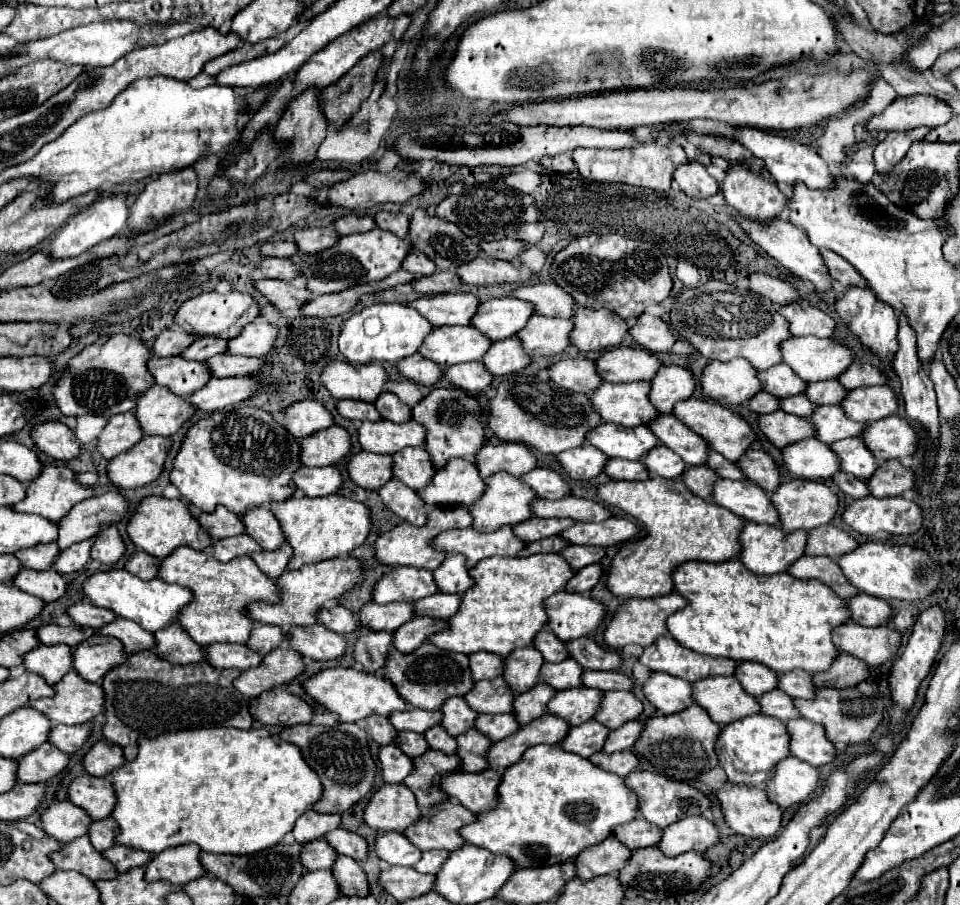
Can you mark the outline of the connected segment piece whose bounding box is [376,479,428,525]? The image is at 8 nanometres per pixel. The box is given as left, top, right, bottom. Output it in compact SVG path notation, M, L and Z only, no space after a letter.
M390 479L390 483L384 483L376 493L380 495L382 503L404 521L412 525L426 523L426 503L418 497L416 491L412 491L404 483L398 483L398 479Z

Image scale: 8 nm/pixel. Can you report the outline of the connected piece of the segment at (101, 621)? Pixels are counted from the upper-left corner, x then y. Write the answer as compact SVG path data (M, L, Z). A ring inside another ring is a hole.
M80 601L80 603L70 605L66 609L66 615L72 619L72 623L82 625L82 627L94 627L94 629L98 629L98 627L116 619L116 615L112 611L98 609L94 605L90 605L88 601Z

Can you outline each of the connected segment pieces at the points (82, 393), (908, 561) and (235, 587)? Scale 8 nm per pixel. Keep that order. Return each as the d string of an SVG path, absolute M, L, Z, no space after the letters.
M104 335L68 361L66 373L58 379L58 383L52 389L54 401L62 415L72 417L112 417L118 413L132 411L136 395L154 385L154 379L146 369L148 359L150 349L144 341L128 335Z
M866 541L858 545L854 551L838 557L836 563L856 589L880 599L906 599L906 601L924 599L936 589L940 581L940 573L934 567L932 559L924 551L908 545L898 547L898 545Z
M178 547L168 557L164 557L158 565L158 579L166 583L178 581L178 585L190 587L190 591L194 591L194 599L182 609L178 623L198 645L210 645L216 641L244 643L254 627L254 621L244 615L246 605L260 599L278 599L278 587L256 567L250 557L220 563L208 551L194 551L192 547Z

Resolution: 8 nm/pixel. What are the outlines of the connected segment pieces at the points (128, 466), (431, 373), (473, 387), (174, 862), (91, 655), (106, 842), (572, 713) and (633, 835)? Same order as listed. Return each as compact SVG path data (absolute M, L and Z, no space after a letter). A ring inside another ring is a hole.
M144 437L140 443L108 461L106 475L110 483L120 489L136 489L152 483L162 471L170 445L172 441L168 437Z
M414 353L408 359L400 359L396 363L396 369L402 377L418 385L434 385L442 377L442 367L434 361L424 359L420 353Z
M458 363L444 369L444 379L468 393L478 393L492 383L492 375L482 367L482 363Z
M194 843L166 849L150 859L146 865L146 881L170 881L172 885L184 885L190 879L206 875L198 861L200 847Z
M92 635L74 649L74 671L88 683L98 683L106 671L126 661L122 643L114 637Z
M106 817L106 819L94 821L94 823L90 825L88 837L90 837L90 843L94 845L96 851L104 851L104 849L108 849L108 847L114 845L116 833L118 833L116 821L112 821L112 817Z
M572 687L564 691L556 691L556 695L548 701L548 713L566 719L570 725L580 725L580 719L592 719L602 693L588 687Z
M636 817L630 823L622 823L622 827L614 827L614 839L628 845L656 845L660 839L660 829L648 823L644 817Z

